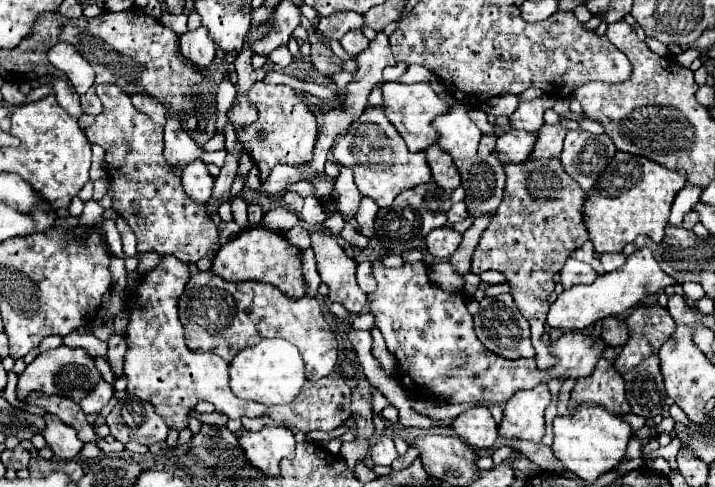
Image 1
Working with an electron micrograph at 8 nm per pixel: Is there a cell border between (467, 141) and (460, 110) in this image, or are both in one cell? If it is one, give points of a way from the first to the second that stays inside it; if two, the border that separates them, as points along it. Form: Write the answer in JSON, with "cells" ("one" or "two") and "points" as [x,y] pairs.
{"cells":"one","points":[[462,126]]}

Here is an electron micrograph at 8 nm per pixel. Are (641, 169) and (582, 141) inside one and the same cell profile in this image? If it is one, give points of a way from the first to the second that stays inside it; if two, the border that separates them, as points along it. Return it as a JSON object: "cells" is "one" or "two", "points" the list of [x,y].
{"cells":"two","points":[[587,193],[592,191],[597,177],[600,177],[600,174],[604,172],[617,151]]}

